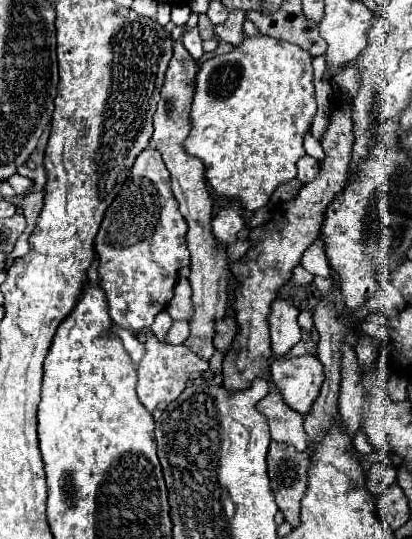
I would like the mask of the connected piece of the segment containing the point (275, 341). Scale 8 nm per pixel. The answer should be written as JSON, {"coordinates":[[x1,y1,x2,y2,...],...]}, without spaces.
{"coordinates":[[277,300,271,306,269,330,271,330,271,348,275,358,283,358,289,350,301,340,301,328,297,324,299,310,285,300]]}

